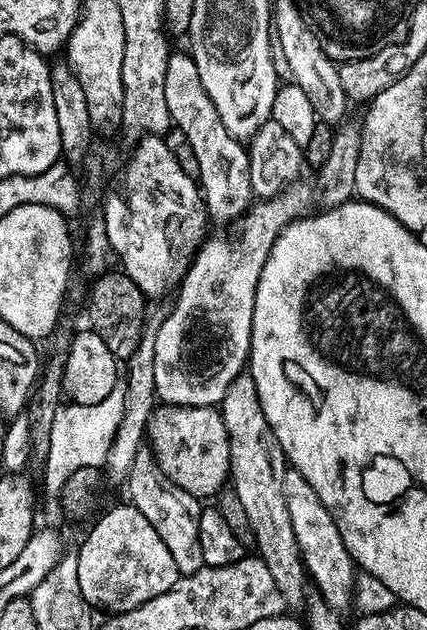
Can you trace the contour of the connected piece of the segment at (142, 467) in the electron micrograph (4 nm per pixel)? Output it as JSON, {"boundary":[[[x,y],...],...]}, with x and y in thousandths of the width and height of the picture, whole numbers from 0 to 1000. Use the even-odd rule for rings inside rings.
{"boundary":[[[333,711],[319,722],[319,735],[304,744],[300,771],[304,770],[302,800],[316,802],[365,837],[365,849],[384,856],[384,868],[393,868],[393,876],[403,879],[403,887],[412,887],[412,900],[419,911],[457,910],[468,906],[478,898],[473,889],[478,879],[468,876],[468,817],[475,803],[466,790],[452,789],[440,779],[431,779],[384,748],[370,743],[370,732],[349,711]]]}

